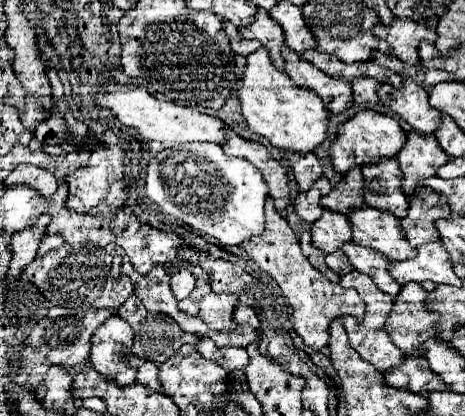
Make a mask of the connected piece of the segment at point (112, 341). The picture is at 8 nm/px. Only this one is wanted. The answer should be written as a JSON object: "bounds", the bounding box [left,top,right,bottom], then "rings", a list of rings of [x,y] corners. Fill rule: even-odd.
{"bounds":[92,316,136,386],"rings":[[[120,316],[108,318],[108,322],[104,322],[104,326],[100,326],[100,330],[96,330],[96,334],[92,336],[92,366],[100,374],[114,378],[118,386],[136,382],[136,368],[126,366],[120,356],[120,350],[132,348],[132,338],[134,332],[130,324]]]}

